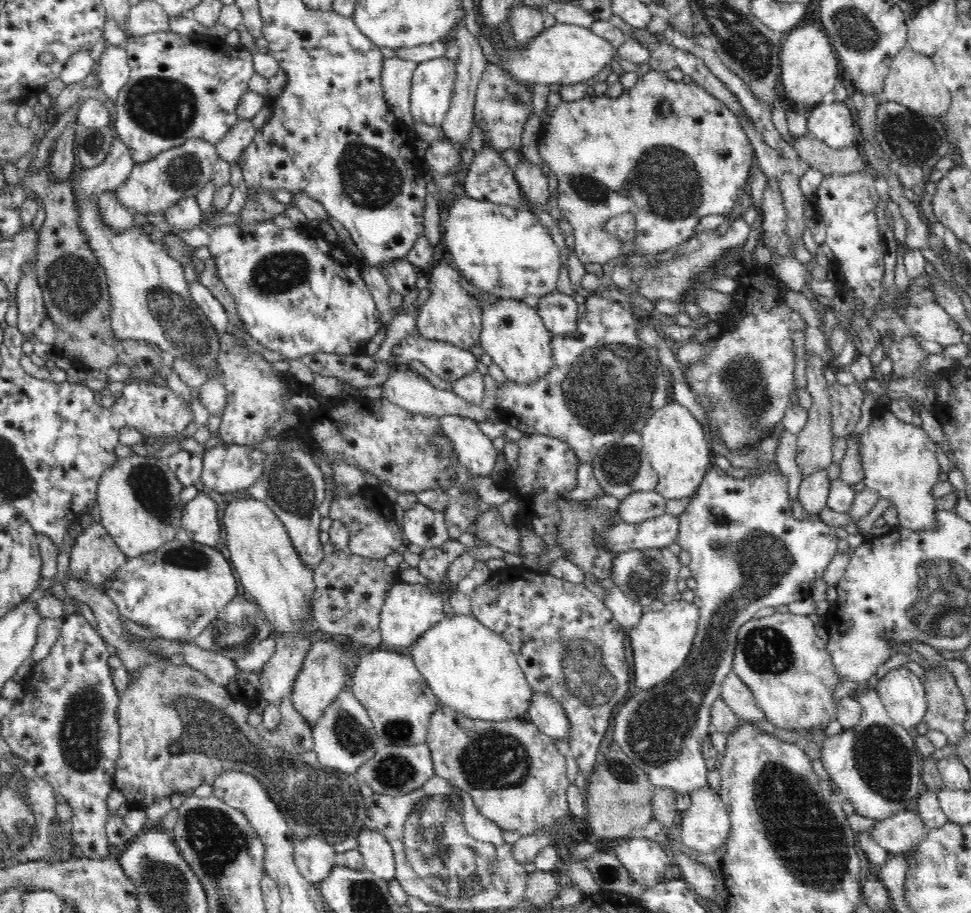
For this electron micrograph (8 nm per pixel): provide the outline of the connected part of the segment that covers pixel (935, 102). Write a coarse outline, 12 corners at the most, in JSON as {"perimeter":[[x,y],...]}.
{"perimeter":[[908,44],[882,78],[884,100],[938,118],[950,109],[933,60]]}

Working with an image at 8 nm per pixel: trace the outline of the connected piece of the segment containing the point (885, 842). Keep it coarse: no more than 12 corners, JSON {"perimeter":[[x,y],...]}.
{"perimeter":[[914,811],[878,821],[866,833],[895,856],[920,840],[925,826]]}

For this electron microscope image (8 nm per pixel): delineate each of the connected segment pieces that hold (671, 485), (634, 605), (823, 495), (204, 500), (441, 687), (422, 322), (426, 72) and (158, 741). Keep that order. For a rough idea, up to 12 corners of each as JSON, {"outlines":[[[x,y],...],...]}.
{"outlines":[[[673,399],[639,432],[664,498],[690,498],[713,451]],[[609,590],[604,602],[626,630],[641,622],[643,607],[621,592]],[[831,466],[803,474],[797,498],[812,516],[826,506]],[[204,491],[183,506],[185,534],[215,547],[218,504]],[[445,618],[409,656],[438,704],[527,720],[536,694],[511,645]],[[446,257],[430,269],[431,295],[416,333],[470,351],[484,309],[458,285]],[[421,62],[411,86],[416,123],[441,128],[452,108],[457,66]],[[70,574],[130,675],[129,809],[238,771],[295,838],[358,840],[360,779],[272,745],[252,709],[124,628]]]}

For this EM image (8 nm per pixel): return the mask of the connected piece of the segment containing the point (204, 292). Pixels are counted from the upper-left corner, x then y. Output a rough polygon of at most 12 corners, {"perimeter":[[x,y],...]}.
{"perimeter":[[197,280],[189,284],[194,302],[220,334],[230,330],[228,311]]}

